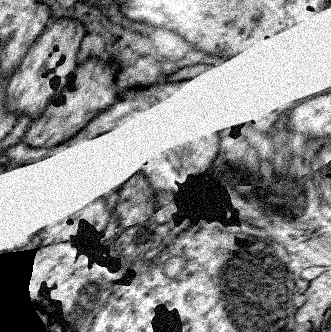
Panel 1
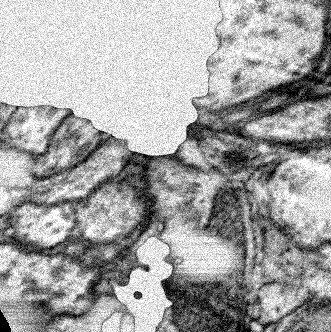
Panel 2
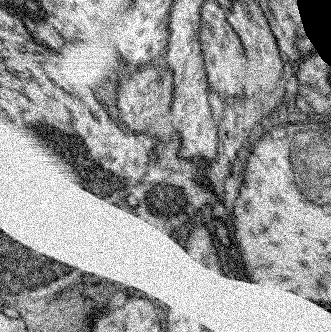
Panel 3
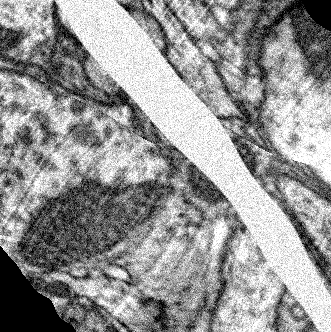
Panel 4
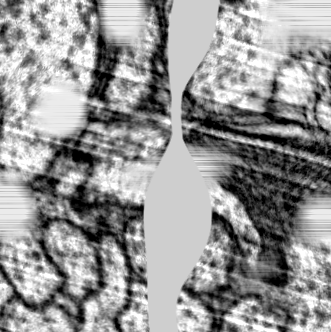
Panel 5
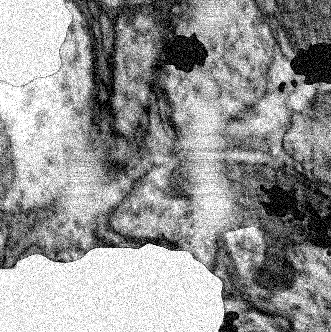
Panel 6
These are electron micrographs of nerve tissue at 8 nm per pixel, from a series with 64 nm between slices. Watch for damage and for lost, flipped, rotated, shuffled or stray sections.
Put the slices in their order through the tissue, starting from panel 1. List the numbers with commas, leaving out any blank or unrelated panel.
1, 4, 3, 2, 6, 5

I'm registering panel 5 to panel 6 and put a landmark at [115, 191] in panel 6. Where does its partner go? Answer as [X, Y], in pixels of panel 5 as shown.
[108, 152]

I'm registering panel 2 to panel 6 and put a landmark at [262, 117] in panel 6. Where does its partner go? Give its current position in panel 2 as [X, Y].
[287, 259]

